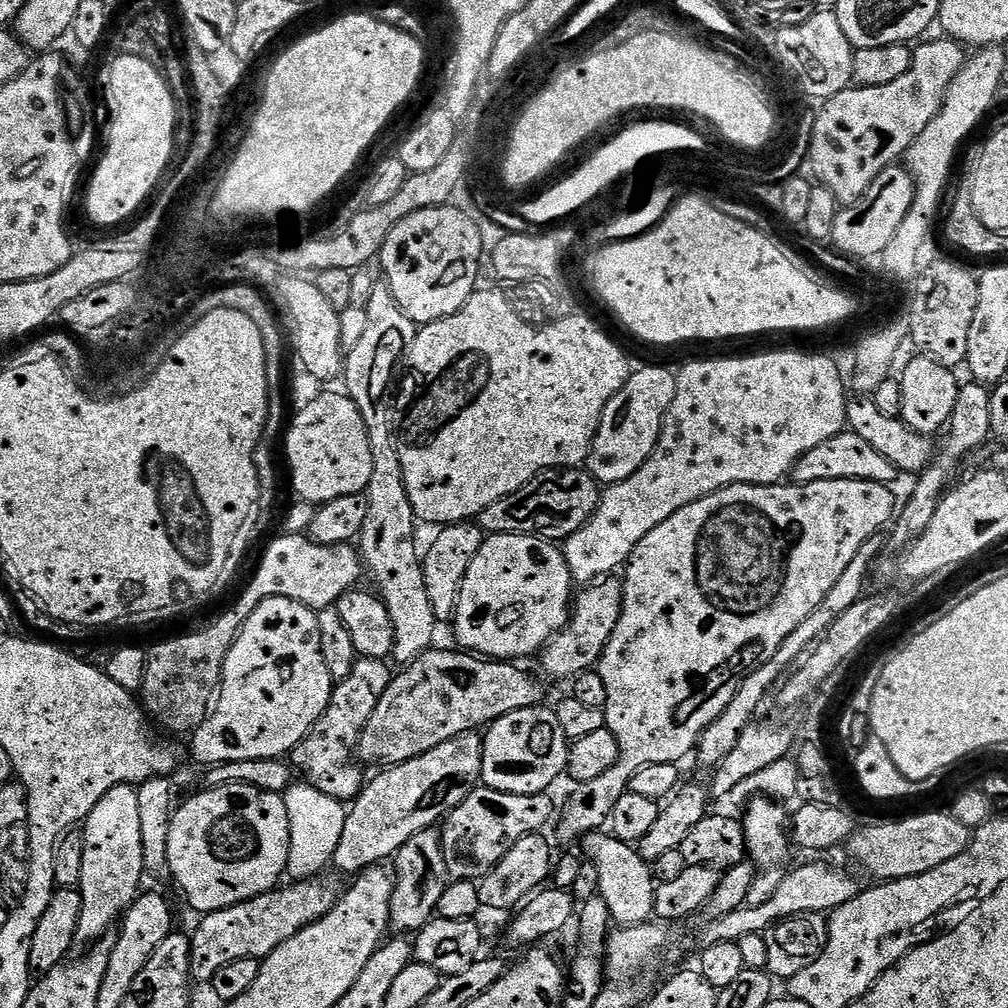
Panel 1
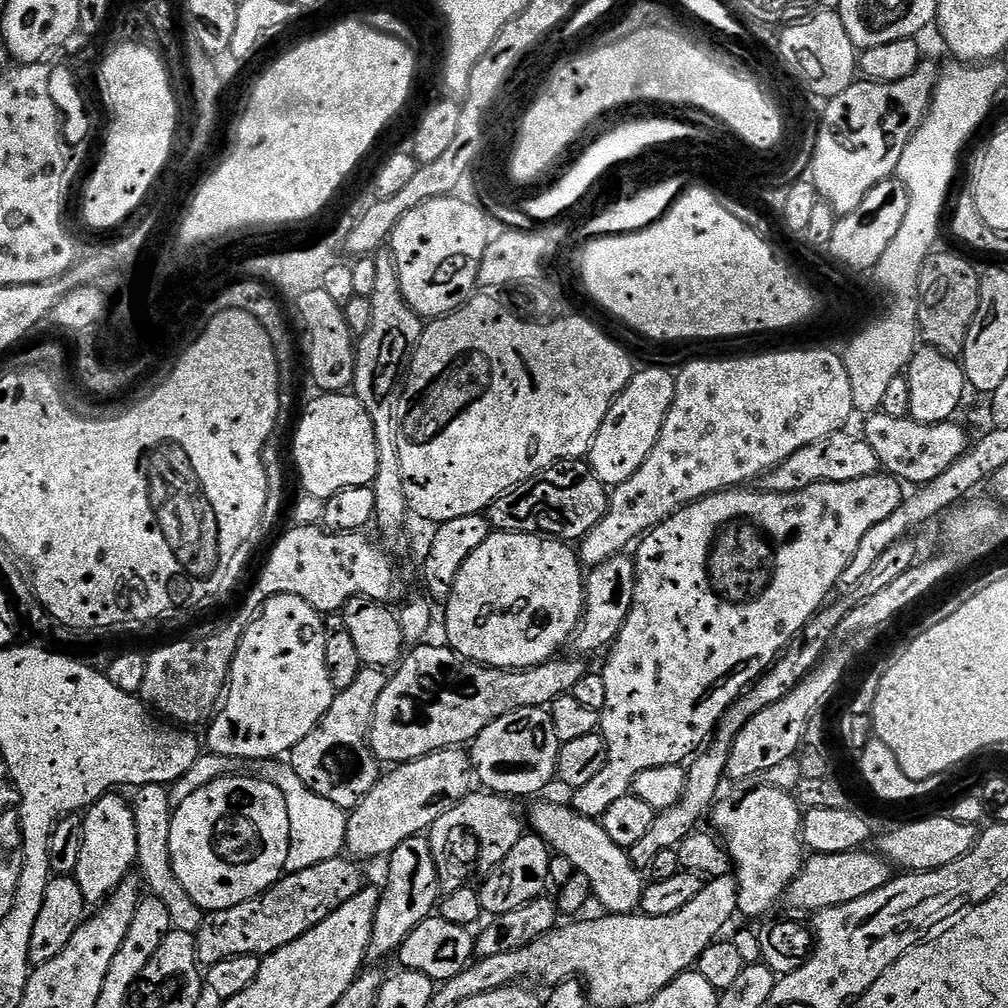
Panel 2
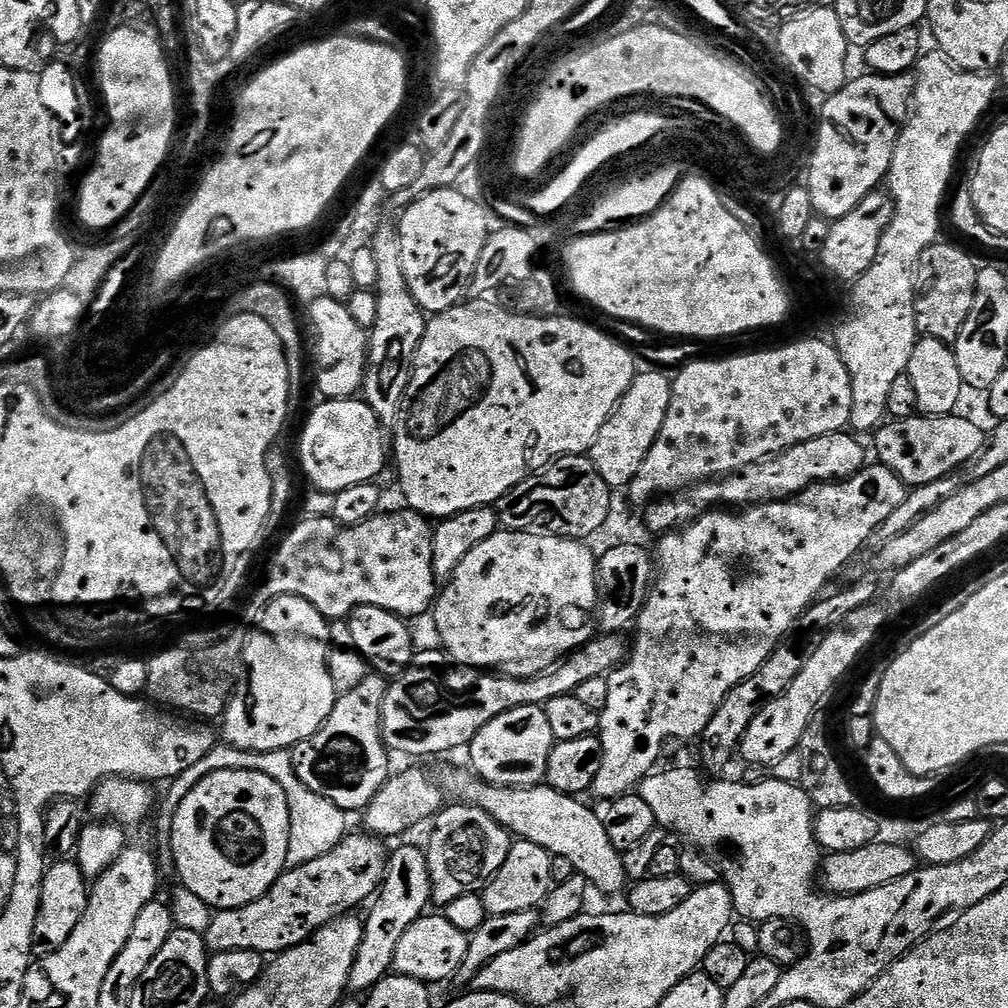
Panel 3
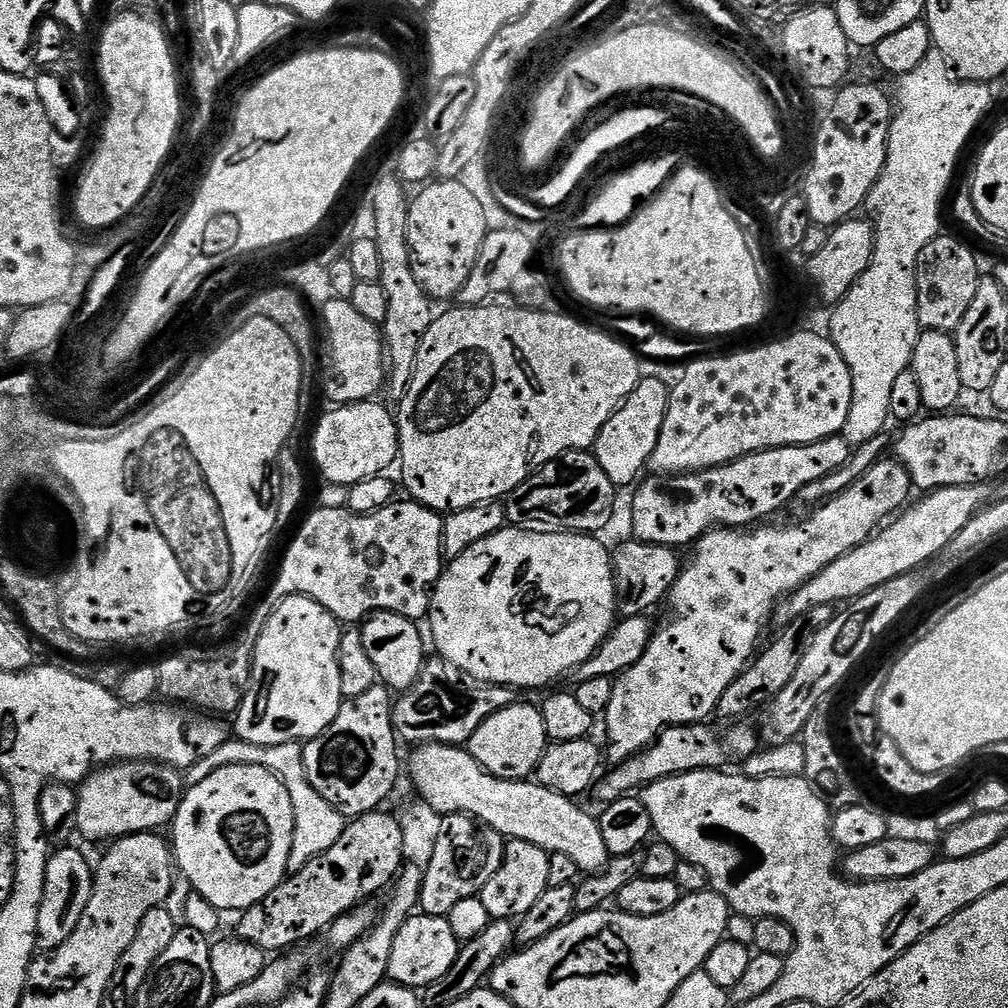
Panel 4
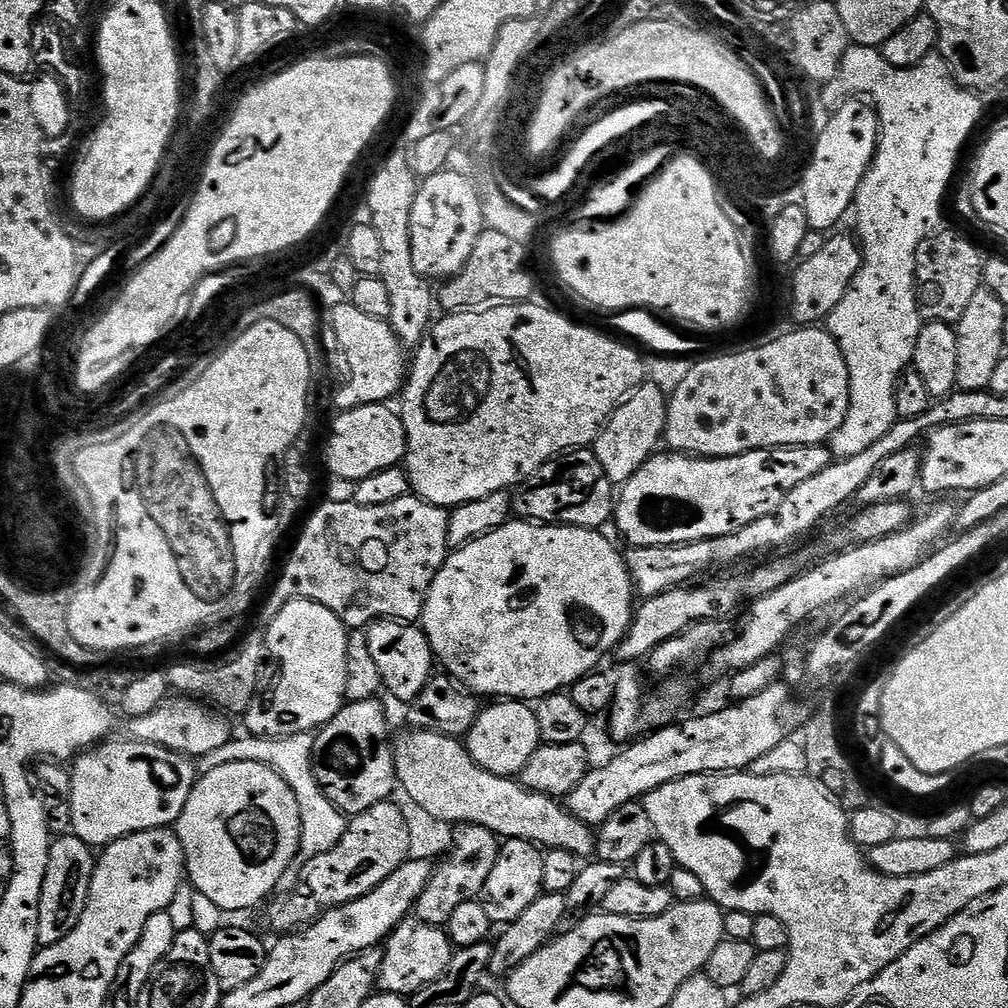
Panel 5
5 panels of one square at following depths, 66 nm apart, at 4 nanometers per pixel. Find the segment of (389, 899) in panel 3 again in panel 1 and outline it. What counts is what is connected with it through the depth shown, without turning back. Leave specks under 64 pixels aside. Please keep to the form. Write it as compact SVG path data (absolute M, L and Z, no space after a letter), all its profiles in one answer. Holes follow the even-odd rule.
M431 827L414 834L410 842L406 842L406 846L396 852L394 863L396 872L389 902L388 923L393 933L415 934L436 916L438 898L442 898L444 889L450 883L439 831Z

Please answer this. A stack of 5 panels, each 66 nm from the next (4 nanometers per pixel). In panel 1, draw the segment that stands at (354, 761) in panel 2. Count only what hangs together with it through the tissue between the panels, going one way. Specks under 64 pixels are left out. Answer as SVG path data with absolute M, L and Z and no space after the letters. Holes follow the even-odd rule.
M357 659L354 670L350 670L350 678L339 681L333 687L332 697L326 706L326 710L322 714L322 718L318 718L318 722L304 736L302 742L298 742L290 753L290 764L297 773L300 772L307 783L312 784L318 790L322 790L322 794L330 794L330 798L341 802L351 802L359 796L366 783L365 769L354 759L360 747L360 735L366 726L366 722L370 722L370 714L374 714L374 706L378 706L378 702L382 698L382 694L390 686L394 672L388 669L389 665L382 660L366 660Z

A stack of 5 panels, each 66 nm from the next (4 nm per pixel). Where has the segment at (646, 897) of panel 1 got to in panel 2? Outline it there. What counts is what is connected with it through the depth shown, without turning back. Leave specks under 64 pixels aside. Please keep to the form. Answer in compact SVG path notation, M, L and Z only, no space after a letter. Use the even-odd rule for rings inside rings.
M567 803L564 804L534 805L532 824L530 820L531 831L541 836L550 845L553 853L570 858L576 871L590 878L595 903L600 903L605 913L635 913L639 909L646 883L645 877L640 877L643 876L641 869L633 866L631 855L610 839L610 834L606 834L599 819L584 816Z

